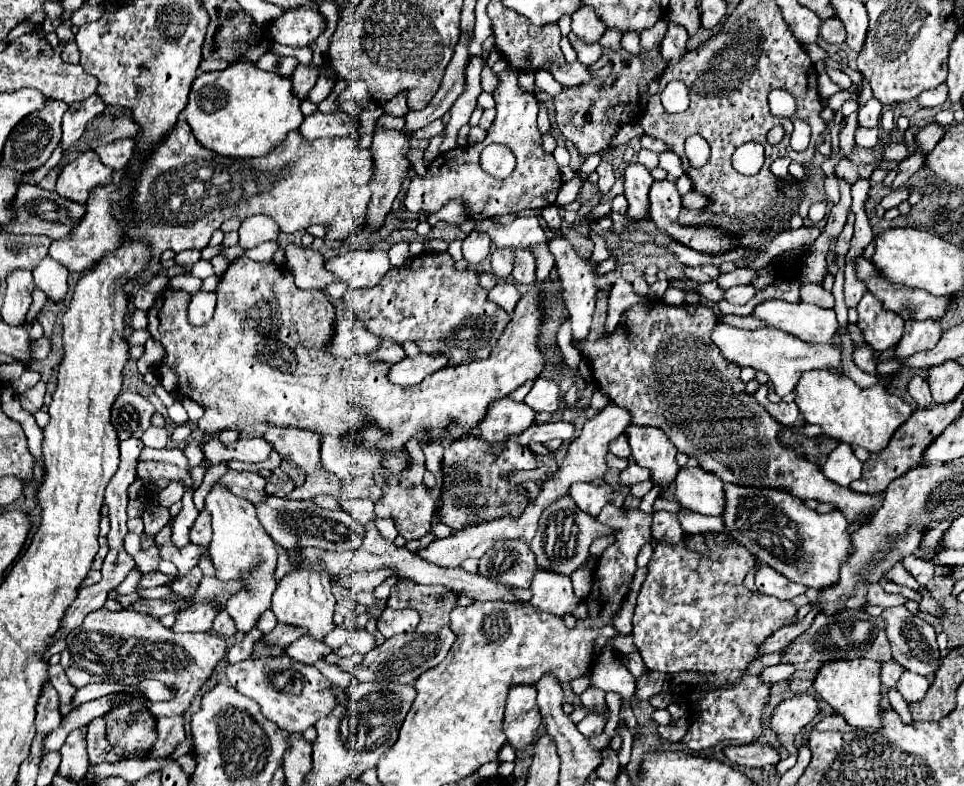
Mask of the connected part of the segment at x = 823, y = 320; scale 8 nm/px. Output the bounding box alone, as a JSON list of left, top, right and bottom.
[752,299,838,343]

